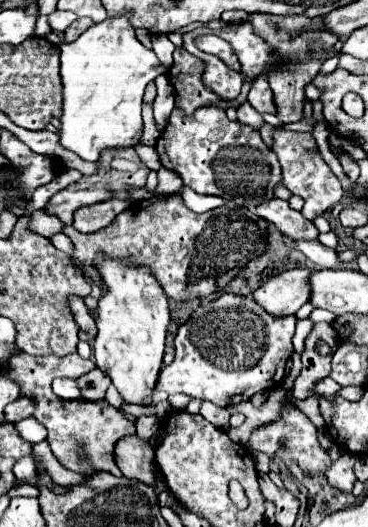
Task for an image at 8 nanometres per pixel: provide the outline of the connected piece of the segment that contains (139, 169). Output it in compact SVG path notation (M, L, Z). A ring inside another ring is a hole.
M133 148L126 149L106 149L103 151L101 158L101 165L96 175L86 175L82 177L78 183L62 189L60 193L56 193L46 209L54 215L58 215L66 225L72 225L72 215L74 211L80 207L80 205L92 205L92 203L98 203L98 201L104 201L108 199L108 191L116 191L120 197L128 197L128 187L142 187L146 185L146 177L148 177L148 167L140 161L140 157L136 155L136 151Z

